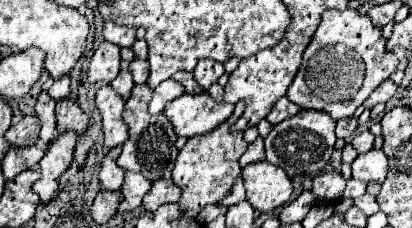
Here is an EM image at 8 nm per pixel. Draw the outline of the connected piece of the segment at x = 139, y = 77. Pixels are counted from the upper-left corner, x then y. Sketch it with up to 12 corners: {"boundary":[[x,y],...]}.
{"boundary":[[138,59],[130,63],[136,85],[146,83],[150,67],[146,61]]}

